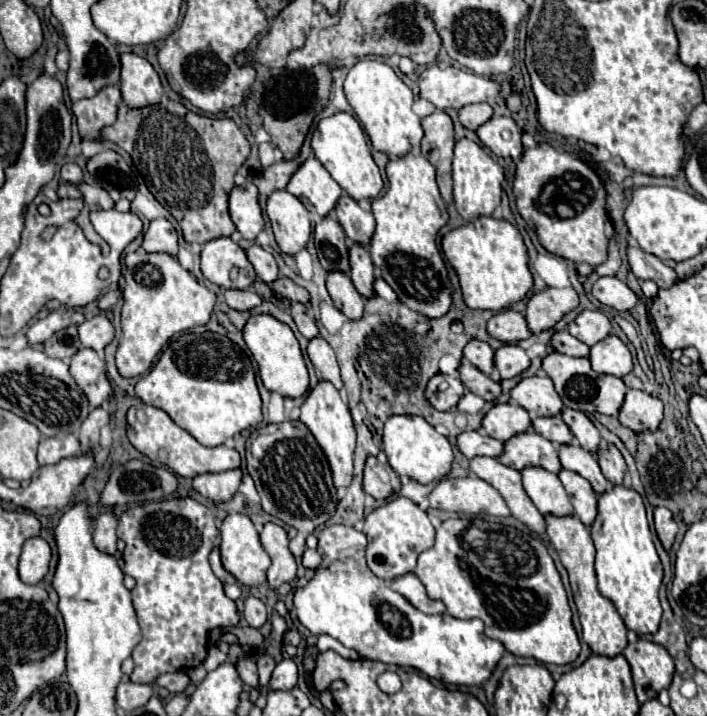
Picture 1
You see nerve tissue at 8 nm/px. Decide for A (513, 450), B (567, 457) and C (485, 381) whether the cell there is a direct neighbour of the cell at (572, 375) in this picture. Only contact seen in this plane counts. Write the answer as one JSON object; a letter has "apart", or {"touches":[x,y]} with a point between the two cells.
{"A":"apart","B":"apart","C":"apart"}

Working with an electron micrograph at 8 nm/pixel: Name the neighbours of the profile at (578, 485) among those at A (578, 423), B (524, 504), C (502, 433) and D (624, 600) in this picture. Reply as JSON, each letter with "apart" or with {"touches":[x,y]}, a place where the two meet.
{"A":"apart","B":"apart","C":"apart","D":{"touches":[597,512]}}

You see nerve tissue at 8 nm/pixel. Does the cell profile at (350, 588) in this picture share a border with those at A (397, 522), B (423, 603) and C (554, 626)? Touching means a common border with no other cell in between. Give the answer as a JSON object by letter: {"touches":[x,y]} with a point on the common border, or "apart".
{"A":{"touches":[367,562]},"B":{"touches":[411,603]},"C":{"touches":[483,628]}}

